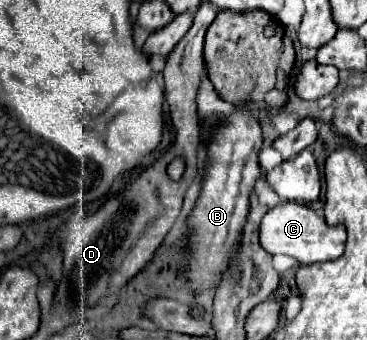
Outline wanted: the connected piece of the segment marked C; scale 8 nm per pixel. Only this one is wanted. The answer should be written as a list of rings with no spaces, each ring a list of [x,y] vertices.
[[[286,203],[270,209],[260,223],[260,245],[272,255],[284,253],[294,257],[302,265],[338,259],[344,251],[344,243],[346,243],[344,225],[328,225],[324,215],[318,215],[314,209],[300,203]]]

